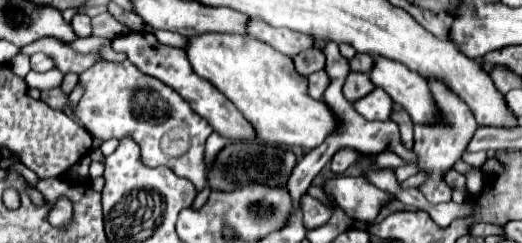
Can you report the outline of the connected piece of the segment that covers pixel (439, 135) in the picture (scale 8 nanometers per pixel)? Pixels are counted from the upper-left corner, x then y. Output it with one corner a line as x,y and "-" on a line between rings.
428,82
434,100
438,108
442,110
442,122
436,126
414,126
414,152
416,152
416,166
420,172
426,172
426,182
418,186
418,190
426,196
428,202
440,204
452,200
452,188
446,184
446,172
454,168
454,164
462,158
462,152
466,150
470,138
474,136
478,124
474,122
474,116
470,114
468,106
442,86
442,82

